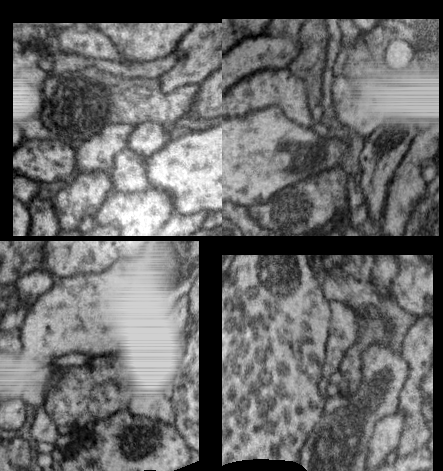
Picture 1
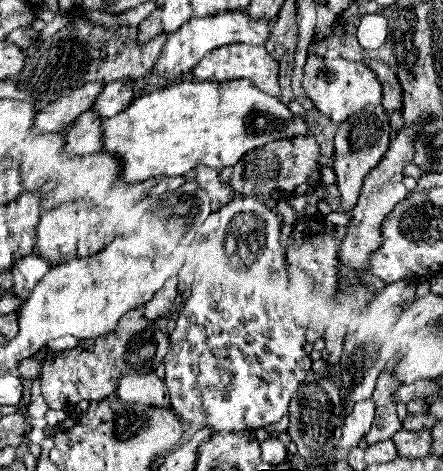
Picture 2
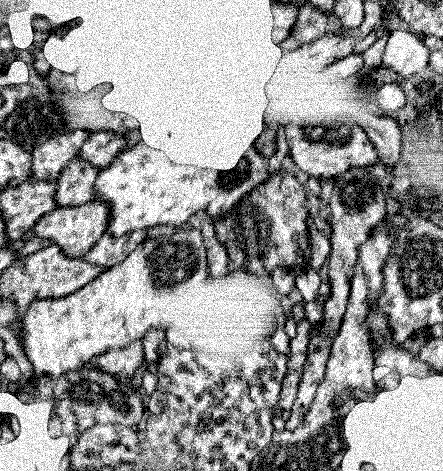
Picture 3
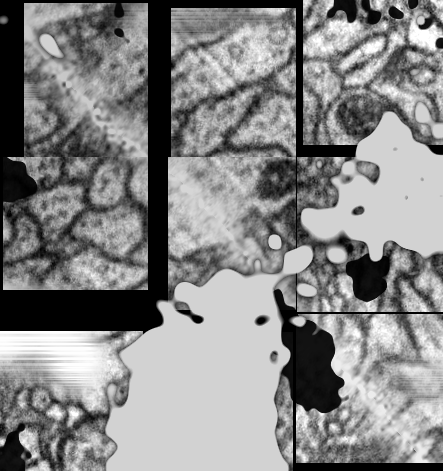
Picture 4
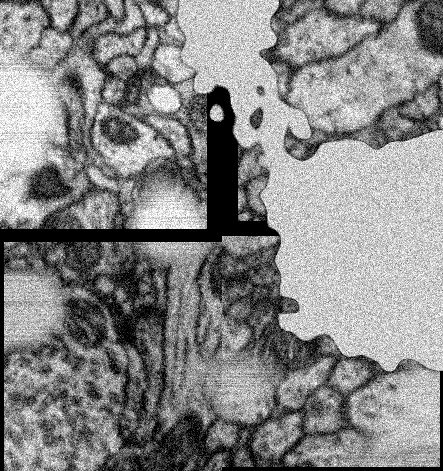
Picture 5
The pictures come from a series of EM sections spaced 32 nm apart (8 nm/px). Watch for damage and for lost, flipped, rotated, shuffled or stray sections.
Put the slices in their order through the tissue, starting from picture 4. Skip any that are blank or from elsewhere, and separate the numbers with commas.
4, 3, 5, 2, 1

